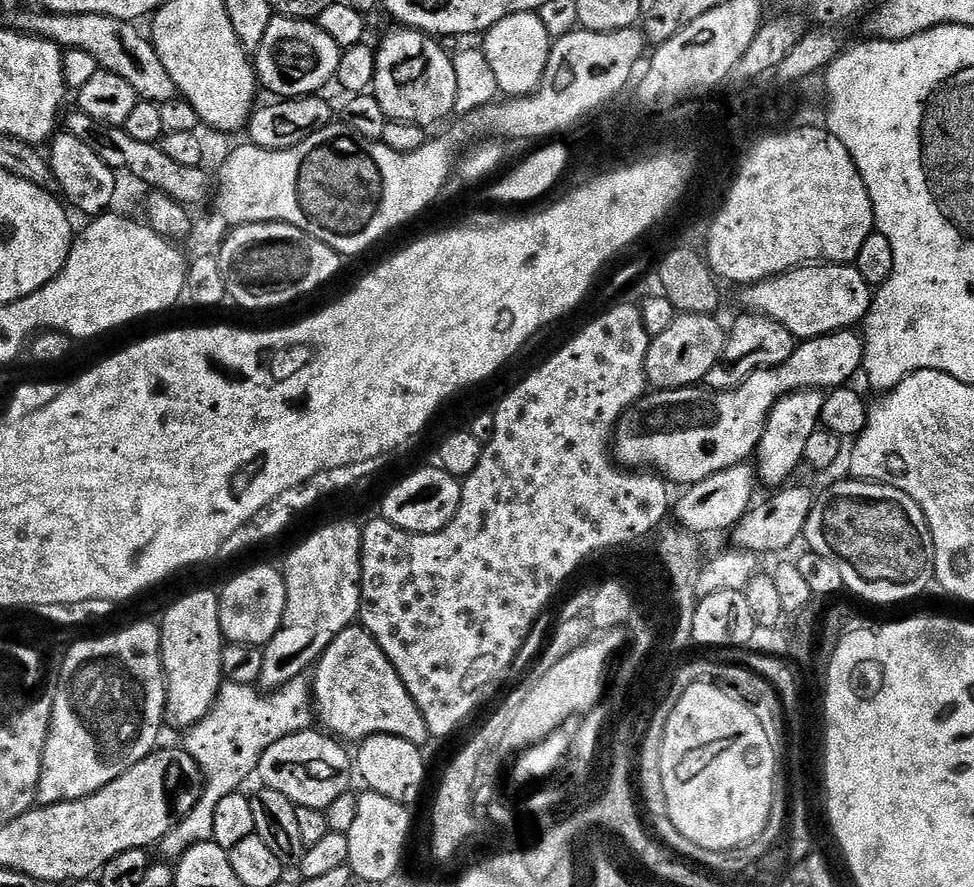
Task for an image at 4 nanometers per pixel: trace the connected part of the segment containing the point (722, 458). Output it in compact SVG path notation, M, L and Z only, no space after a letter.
M845 330L832 332L828 336L815 336L813 340L797 343L794 354L777 368L763 368L746 382L729 392L717 392L704 386L691 386L660 390L649 395L648 416L643 416L640 410L629 411L616 426L614 433L614 452L621 465L632 470L655 470L659 475L667 478L673 485L684 484L691 486L698 484L728 467L745 463L760 447L760 439L772 407L781 396L791 396L794 392L805 390L831 390L843 388L855 372L859 373L864 367L864 338L859 331Z

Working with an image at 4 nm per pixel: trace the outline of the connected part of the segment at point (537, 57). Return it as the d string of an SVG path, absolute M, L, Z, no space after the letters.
M535 12L510 14L483 33L482 40L486 62L490 62L490 67L498 77L498 86L505 97L530 96L539 88L554 43L539 14Z

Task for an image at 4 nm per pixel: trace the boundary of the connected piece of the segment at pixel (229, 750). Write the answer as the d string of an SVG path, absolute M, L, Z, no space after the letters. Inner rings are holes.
M301 675L282 685L276 691L265 694L250 684L221 683L214 706L198 723L183 733L182 747L198 762L200 773L204 776L204 792L199 802L182 818L180 823L166 833L158 845L163 859L168 862L179 861L181 856L199 844L211 841L214 834L214 814L222 798L241 791L248 779L260 767L262 754L274 742L295 732L307 732L314 724L313 681Z

